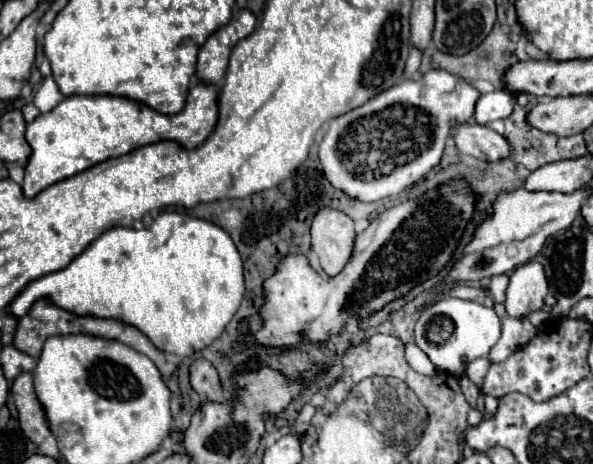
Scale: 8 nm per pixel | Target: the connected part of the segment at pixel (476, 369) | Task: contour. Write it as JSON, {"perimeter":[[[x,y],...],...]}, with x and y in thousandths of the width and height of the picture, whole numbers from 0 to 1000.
{"perimeter":[[[803,774],[803,778],[796,778],[789,791],[786,791],[786,808],[809,834],[813,830],[813,813],[820,808],[820,800],[823,800],[823,791],[826,791],[826,778],[823,774]]]}

